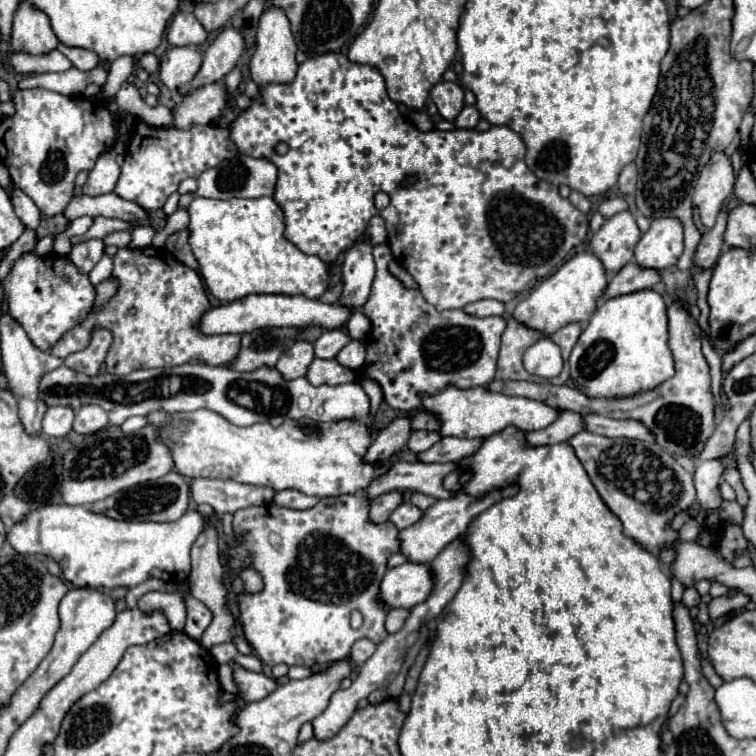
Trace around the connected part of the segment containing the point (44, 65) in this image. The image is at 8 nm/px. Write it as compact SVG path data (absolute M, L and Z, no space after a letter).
M53 49L49 53L29 55L29 53L11 53L11 63L17 73L47 73L47 71L67 71L71 67L69 59Z

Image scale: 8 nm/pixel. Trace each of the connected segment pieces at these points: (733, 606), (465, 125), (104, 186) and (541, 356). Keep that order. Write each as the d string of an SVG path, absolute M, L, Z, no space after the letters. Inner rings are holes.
M743 593L723 595L719 599L711 599L711 603L709 603L709 617L717 619L717 617L729 613L729 611L741 611L747 603L749 603L749 597L745 597Z
M463 107L463 111L457 115L455 119L455 127L457 129L473 129L479 121L479 111L475 107Z
M113 149L105 151L99 157L97 165L89 171L87 183L83 185L83 193L85 195L95 197L95 195L103 195L103 193L111 193L113 191L113 187L115 187L115 183L119 179L119 173L121 173L115 157L117 157L117 153Z
M541 339L525 351L523 365L529 373L533 373L537 377L543 377L543 379L557 377L563 369L561 351L557 345L553 345L553 341Z

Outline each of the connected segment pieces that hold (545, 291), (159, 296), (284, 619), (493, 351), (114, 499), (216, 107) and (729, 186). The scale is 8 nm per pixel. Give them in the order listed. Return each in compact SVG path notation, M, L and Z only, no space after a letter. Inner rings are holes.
M581 251L577 255L573 255L567 263L563 263L551 277L543 279L517 307L513 317L531 327L537 329L541 333L555 333L557 329L561 329L567 323L575 323L575 321L587 321L591 317L591 313L597 307L597 301L601 299L603 291L607 285L607 275L605 275L605 267L599 261L599 257L591 251Z
M145 247L145 249L119 249L113 257L113 277L119 281L117 293L101 307L91 309L91 313L67 331L53 347L51 353L57 357L67 357L85 349L91 341L91 333L95 329L109 329L113 333L113 343L107 355L107 373L111 375L127 375L135 369L151 369L151 367L173 367L189 361L205 363L205 365L229 365L237 357L237 349L241 343L241 335L205 335L201 333L199 321L203 313L209 309L209 299L205 293L205 285L197 271L187 265L175 261L175 257L167 249Z
M361 491L341 497L325 497L315 507L305 511L285 509L273 503L247 507L233 515L233 529L235 535L241 537L241 545L229 549L227 553L229 577L233 579L231 589L233 593L239 593L239 621L243 625L245 639L263 663L269 667L279 663L313 667L313 663L321 665L321 661L329 663L349 657L353 643L363 637L371 639L373 643L381 643L387 637L387 609L381 605L377 593L381 577L387 571L389 555L399 551L399 531L391 521L379 525L369 521L369 501ZM243 565L253 565L263 575L265 589L261 593L243 593L243 583L237 579ZM351 611L359 611L363 615L363 625L359 629L351 629L349 625Z
M387 245L373 247L373 257L377 263L377 275L369 301L361 309L371 321L371 333L365 339L367 359L357 375L377 381L383 389L385 403L407 413L417 411L419 391L435 395L449 385L471 389L493 381L501 335L507 325L505 319L479 319L461 309L437 311L425 301L419 289L405 289L401 281L389 273L387 263L393 257Z
M171 471L157 481L135 485L131 489L115 493L115 495L103 499L103 501L97 501L97 503L93 503L91 511L107 515L107 517L117 519L117 521L157 521L157 523L165 523L165 521L177 521L187 511L187 507L189 507L189 485L177 471Z
M223 83L203 85L187 93L173 109L173 127L189 129L193 125L209 125L227 109L227 95Z
M713 153L709 163L703 167L697 183L697 191L693 191L693 205L699 209L701 225L711 229L715 225L717 213L725 205L727 199L733 197L735 171L725 153Z

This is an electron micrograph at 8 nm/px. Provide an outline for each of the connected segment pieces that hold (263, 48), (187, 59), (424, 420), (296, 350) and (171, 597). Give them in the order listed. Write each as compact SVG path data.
M267 7L259 21L257 21L257 35L255 35L255 53L251 57L249 63L249 71L251 77L257 85L267 85L267 83L289 83L293 81L295 73L297 73L297 61L295 61L295 53L297 53L297 43L295 37L291 33L291 25L289 19L285 17L283 9L277 7Z
M173 47L161 57L161 81L177 91L193 81L201 67L201 55L191 47Z
M423 411L411 415L409 419L411 419L411 431L419 431L419 429L435 431L435 429L439 429L439 421L437 421L433 415L427 415L427 413L423 413Z
M295 341L293 347L289 347L277 361L277 369L285 379L297 379L307 373L307 367L313 359L313 345L309 341Z
M185 581L179 589L169 593L151 591L139 599L137 607L145 613L153 613L153 609L161 609L161 613L165 613L165 619L169 621L169 627L173 631L183 631L185 615L187 615L187 609L185 609L187 593L189 593L189 581Z

